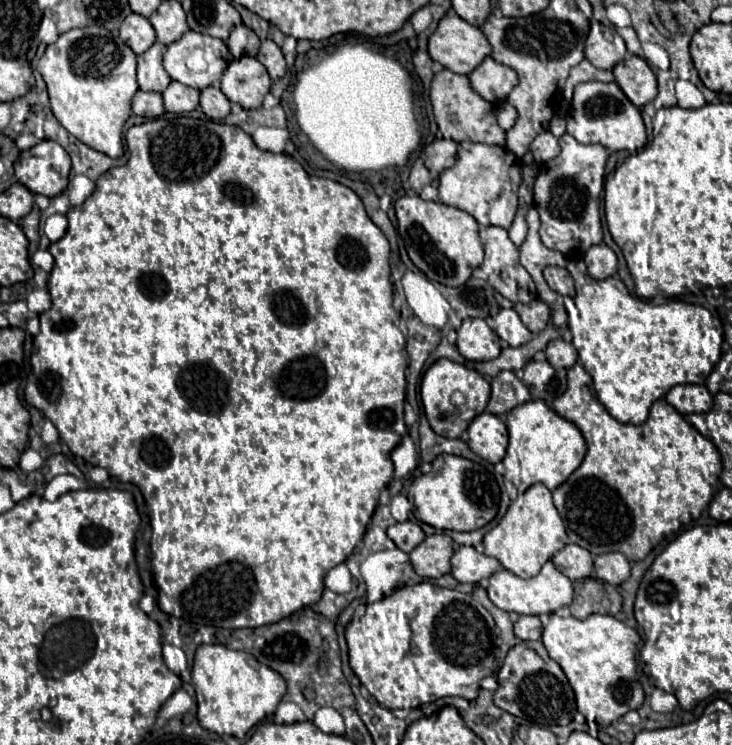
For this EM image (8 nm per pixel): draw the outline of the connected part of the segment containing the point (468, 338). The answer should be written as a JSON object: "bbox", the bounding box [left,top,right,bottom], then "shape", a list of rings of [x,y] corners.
{"bbox":[457,318,501,362],"shape":[[[483,318],[463,320],[457,334],[457,348],[461,356],[465,356],[471,362],[487,362],[497,358],[501,352],[499,336],[487,326]]]}

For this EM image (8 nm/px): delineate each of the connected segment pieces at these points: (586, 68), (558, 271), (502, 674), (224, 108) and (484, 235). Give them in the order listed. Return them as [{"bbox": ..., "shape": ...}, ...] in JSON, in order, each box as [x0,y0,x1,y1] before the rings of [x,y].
[{"bbox":[563,60,613,100],"shape":[[[583,60],[581,64],[577,64],[575,68],[571,68],[571,74],[567,78],[567,84],[563,88],[563,98],[571,100],[573,96],[573,88],[581,82],[589,82],[589,80],[601,80],[601,82],[613,82],[613,72],[609,70],[599,70],[595,68],[589,60]]]},{"bbox":[543,266,575,296],"shape":[[[547,266],[543,270],[543,276],[549,284],[549,288],[561,296],[575,296],[575,286],[573,286],[573,278],[569,276],[569,272],[565,268],[557,268],[557,266]]]},{"bbox":[493,640,577,726],"shape":[[[539,640],[519,642],[517,646],[513,646],[505,656],[505,662],[497,674],[497,680],[499,680],[499,688],[495,692],[493,702],[501,710],[517,718],[529,720],[531,724],[567,726],[577,712],[575,696],[567,682],[567,676],[563,674],[561,666],[549,658],[545,646]]]},{"bbox":[201,84,231,120],"shape":[[[213,84],[205,90],[201,90],[201,110],[213,120],[223,120],[231,112],[231,102],[221,92],[221,88]]]},{"bbox":[481,226,535,304],"shape":[[[487,226],[481,228],[481,242],[485,248],[485,260],[481,264],[481,270],[489,276],[489,284],[507,300],[511,300],[513,304],[517,302],[531,302],[535,296],[535,284],[533,278],[529,276],[529,272],[521,266],[519,262],[519,248],[509,240],[507,230],[501,226]]]}]

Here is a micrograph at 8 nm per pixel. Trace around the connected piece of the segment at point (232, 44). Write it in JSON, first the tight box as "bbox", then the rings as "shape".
{"bbox":[227,24,259,58],"shape":[[[239,24],[233,28],[229,40],[227,40],[227,46],[229,46],[229,52],[233,54],[233,58],[241,58],[241,56],[257,56],[257,50],[259,50],[259,38],[257,34],[247,28],[245,24]]]}

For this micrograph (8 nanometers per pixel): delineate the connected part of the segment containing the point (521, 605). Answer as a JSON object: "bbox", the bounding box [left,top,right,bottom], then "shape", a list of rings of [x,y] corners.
{"bbox":[487,562,573,628],"shape":[[[547,562],[537,576],[527,578],[527,580],[515,576],[515,574],[509,572],[509,570],[495,572],[495,574],[489,578],[487,594],[489,594],[491,602],[493,602],[497,608],[505,610],[505,612],[517,612],[519,615],[533,614],[539,616],[543,628],[549,624],[549,620],[551,620],[553,614],[563,616],[563,618],[572,616],[568,606],[571,604],[571,600],[573,600],[573,584],[571,584],[571,580],[569,580],[563,572],[559,572],[559,570],[555,568],[553,562]]]}

